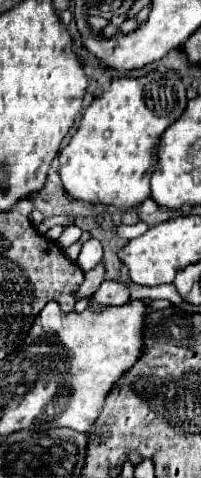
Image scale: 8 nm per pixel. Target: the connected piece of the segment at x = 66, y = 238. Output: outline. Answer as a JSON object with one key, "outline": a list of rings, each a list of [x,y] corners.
{"outline":[[[67,226],[67,228],[63,230],[63,234],[59,236],[57,244],[59,244],[59,248],[65,250],[65,248],[69,248],[73,242],[77,242],[79,236],[81,236],[81,228],[79,228],[79,226]]]}

